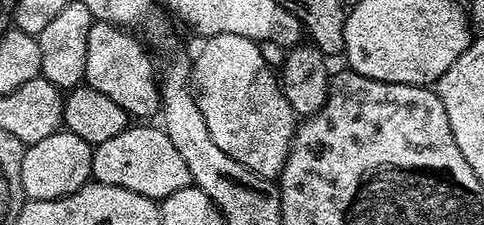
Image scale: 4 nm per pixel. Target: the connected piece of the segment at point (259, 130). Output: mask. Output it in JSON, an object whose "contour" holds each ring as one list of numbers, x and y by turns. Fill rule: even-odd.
{"contour":[[213,35,205,43,192,63,192,86,214,145,255,175,275,180,298,126,298,117,282,93,277,72,266,65,255,39]]}

